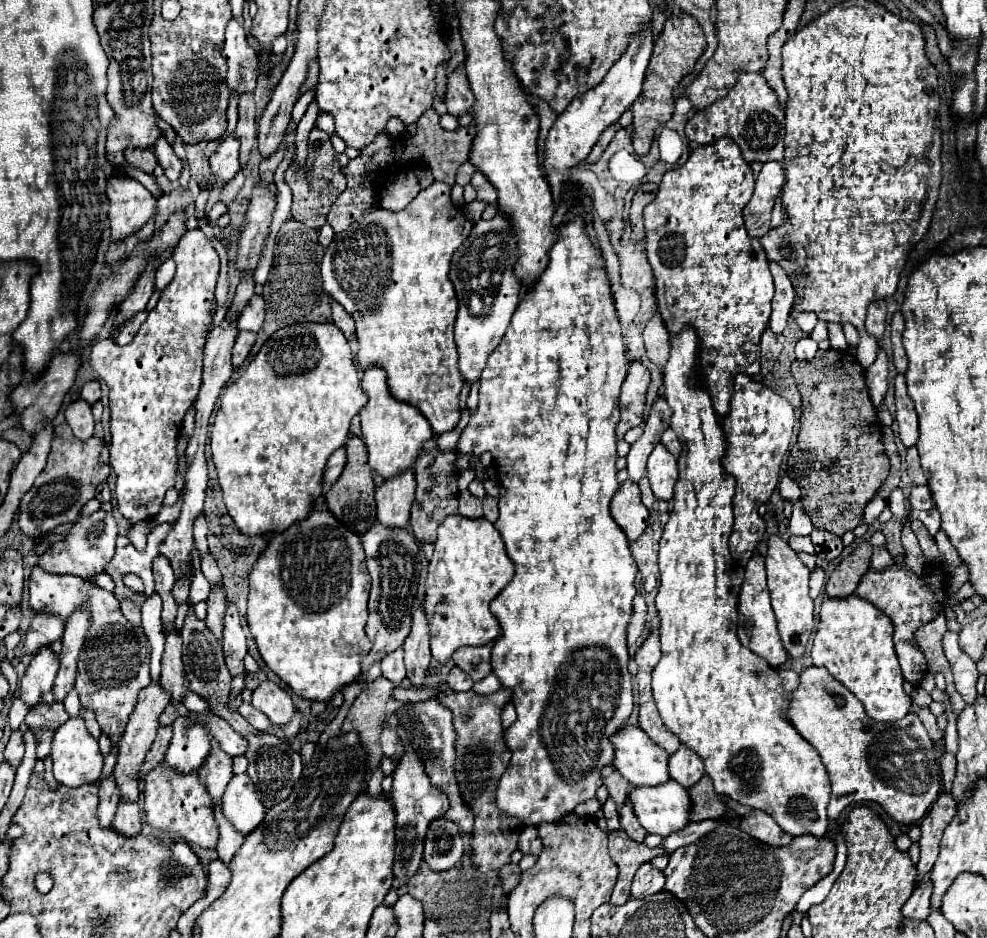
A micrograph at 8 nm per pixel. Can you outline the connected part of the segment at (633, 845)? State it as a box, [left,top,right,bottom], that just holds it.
[609,830,661,906]

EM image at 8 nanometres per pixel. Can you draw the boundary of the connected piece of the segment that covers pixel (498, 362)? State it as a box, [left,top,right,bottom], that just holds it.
[457,216,637,826]

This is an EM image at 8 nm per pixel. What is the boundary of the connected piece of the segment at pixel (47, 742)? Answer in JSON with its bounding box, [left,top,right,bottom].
[31,728,53,758]

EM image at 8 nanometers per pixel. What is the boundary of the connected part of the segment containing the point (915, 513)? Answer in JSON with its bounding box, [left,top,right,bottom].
[911,508,941,536]

